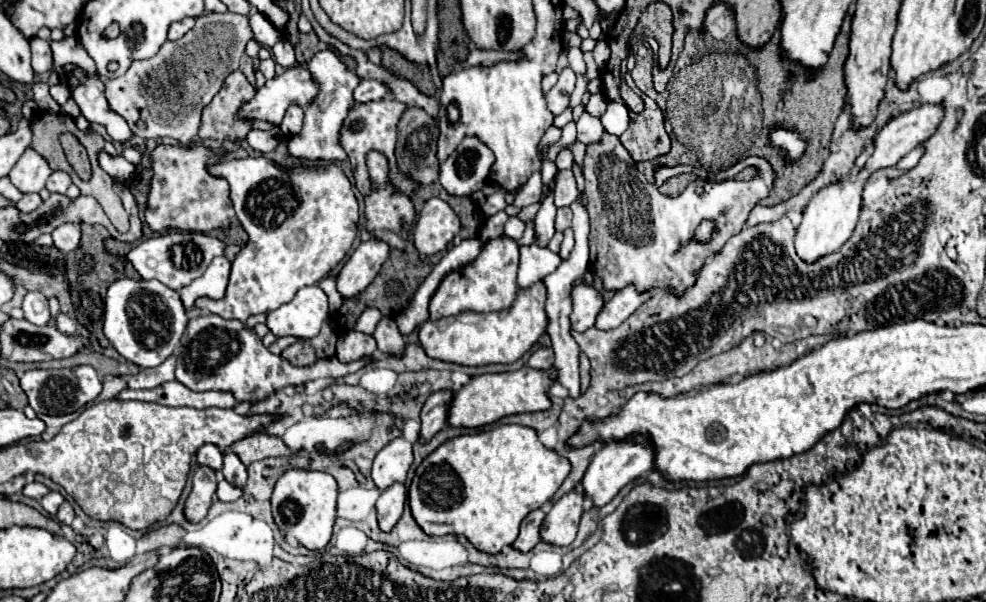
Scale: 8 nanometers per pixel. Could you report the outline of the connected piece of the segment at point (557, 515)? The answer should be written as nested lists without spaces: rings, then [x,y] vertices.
[[[574,488],[568,494],[564,494],[558,502],[554,502],[542,522],[540,530],[542,540],[554,546],[570,546],[572,540],[576,538],[586,500],[588,498],[584,490]]]

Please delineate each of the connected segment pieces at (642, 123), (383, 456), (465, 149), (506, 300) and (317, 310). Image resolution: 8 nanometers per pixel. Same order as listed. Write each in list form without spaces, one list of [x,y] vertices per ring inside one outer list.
[[[644,110],[640,114],[630,112],[630,118],[632,118],[630,128],[619,138],[636,162],[650,160],[650,158],[654,158],[658,154],[666,154],[670,150],[670,138],[664,130],[664,120],[660,120],[660,110]]]
[[[402,436],[394,438],[374,458],[374,464],[372,464],[374,484],[380,490],[384,490],[394,482],[406,482],[406,474],[412,466],[412,460],[414,460],[412,444]]]
[[[466,136],[440,166],[440,184],[452,196],[474,194],[484,186],[494,162],[494,152],[478,136]]]
[[[508,236],[488,240],[484,244],[480,256],[472,264],[456,270],[456,272],[450,272],[442,280],[440,288],[436,290],[434,298],[430,300],[430,320],[438,320],[444,316],[456,316],[466,310],[492,312],[492,310],[508,308],[514,302],[516,292],[518,292],[518,284],[516,284],[518,254],[520,254],[518,242],[514,242]]]
[[[304,286],[296,296],[280,308],[266,314],[266,326],[276,336],[314,338],[322,322],[328,318],[328,298],[318,286]]]

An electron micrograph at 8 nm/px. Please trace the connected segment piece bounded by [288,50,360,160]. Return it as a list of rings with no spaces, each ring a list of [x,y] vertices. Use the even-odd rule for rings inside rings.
[[[324,50],[318,52],[310,62],[308,70],[318,78],[318,84],[322,86],[318,94],[318,102],[312,102],[306,106],[306,116],[304,116],[304,128],[302,132],[292,138],[288,138],[288,152],[298,158],[308,158],[308,160],[344,160],[346,152],[340,144],[340,130],[342,124],[348,116],[348,112],[354,108],[354,88],[360,84],[360,76],[346,68],[346,64],[340,60],[340,56],[334,50]]]

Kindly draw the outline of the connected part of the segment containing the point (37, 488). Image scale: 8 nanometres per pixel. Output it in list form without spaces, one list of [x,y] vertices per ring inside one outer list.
[[[30,482],[30,484],[26,484],[24,490],[22,490],[22,494],[30,496],[30,498],[36,498],[36,500],[40,500],[42,496],[46,496],[48,492],[50,492],[50,488],[44,486],[44,484],[40,484],[40,482]]]

